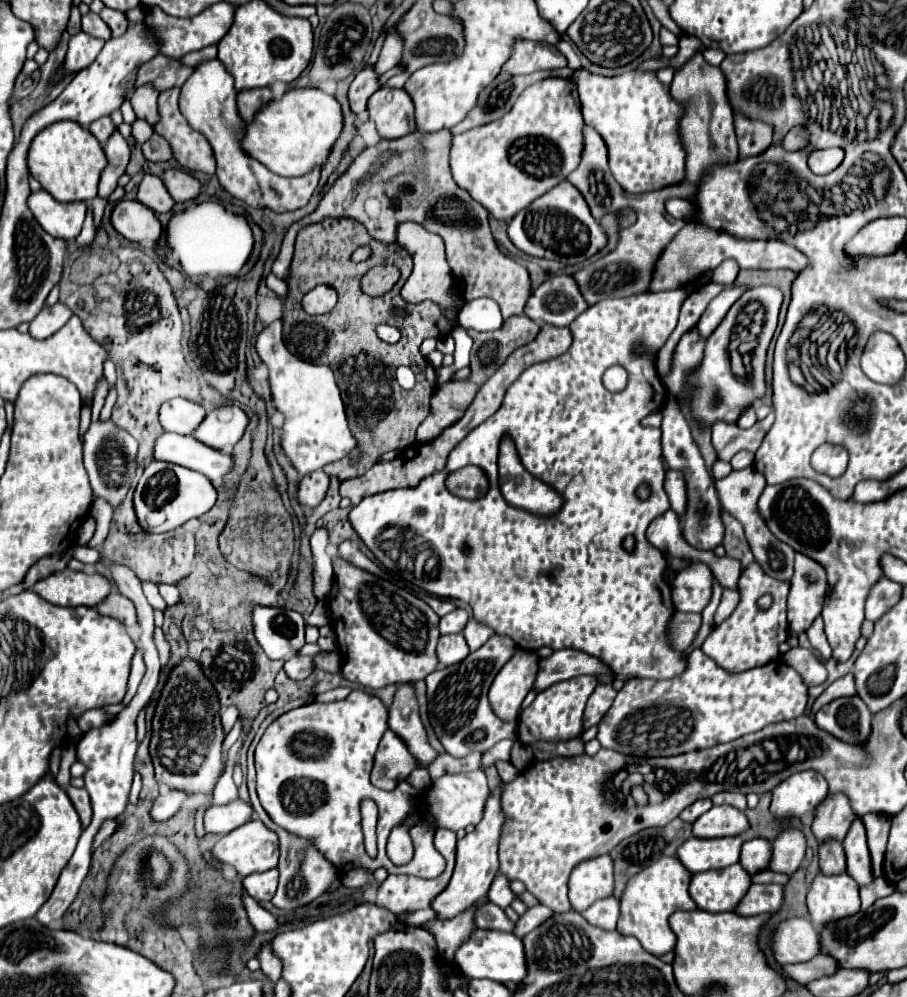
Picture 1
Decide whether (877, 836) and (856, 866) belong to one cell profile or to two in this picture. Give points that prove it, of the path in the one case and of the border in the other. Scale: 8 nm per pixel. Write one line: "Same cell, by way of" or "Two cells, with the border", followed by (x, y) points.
Two cells, with the border (861, 818), (861, 821), (863, 822), (863, 825), (866, 829), (866, 838), (868, 841), (869, 851), (871, 854), (873, 873), (876, 878)

